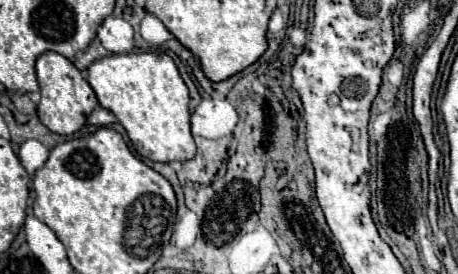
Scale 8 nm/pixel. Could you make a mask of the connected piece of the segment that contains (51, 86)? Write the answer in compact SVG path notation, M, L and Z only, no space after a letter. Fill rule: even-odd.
M44 52L36 62L36 74L40 84L40 94L42 94L38 104L40 122L52 132L62 136L70 136L78 132L86 124L88 114L98 106L92 86L82 78L80 70L58 52Z

